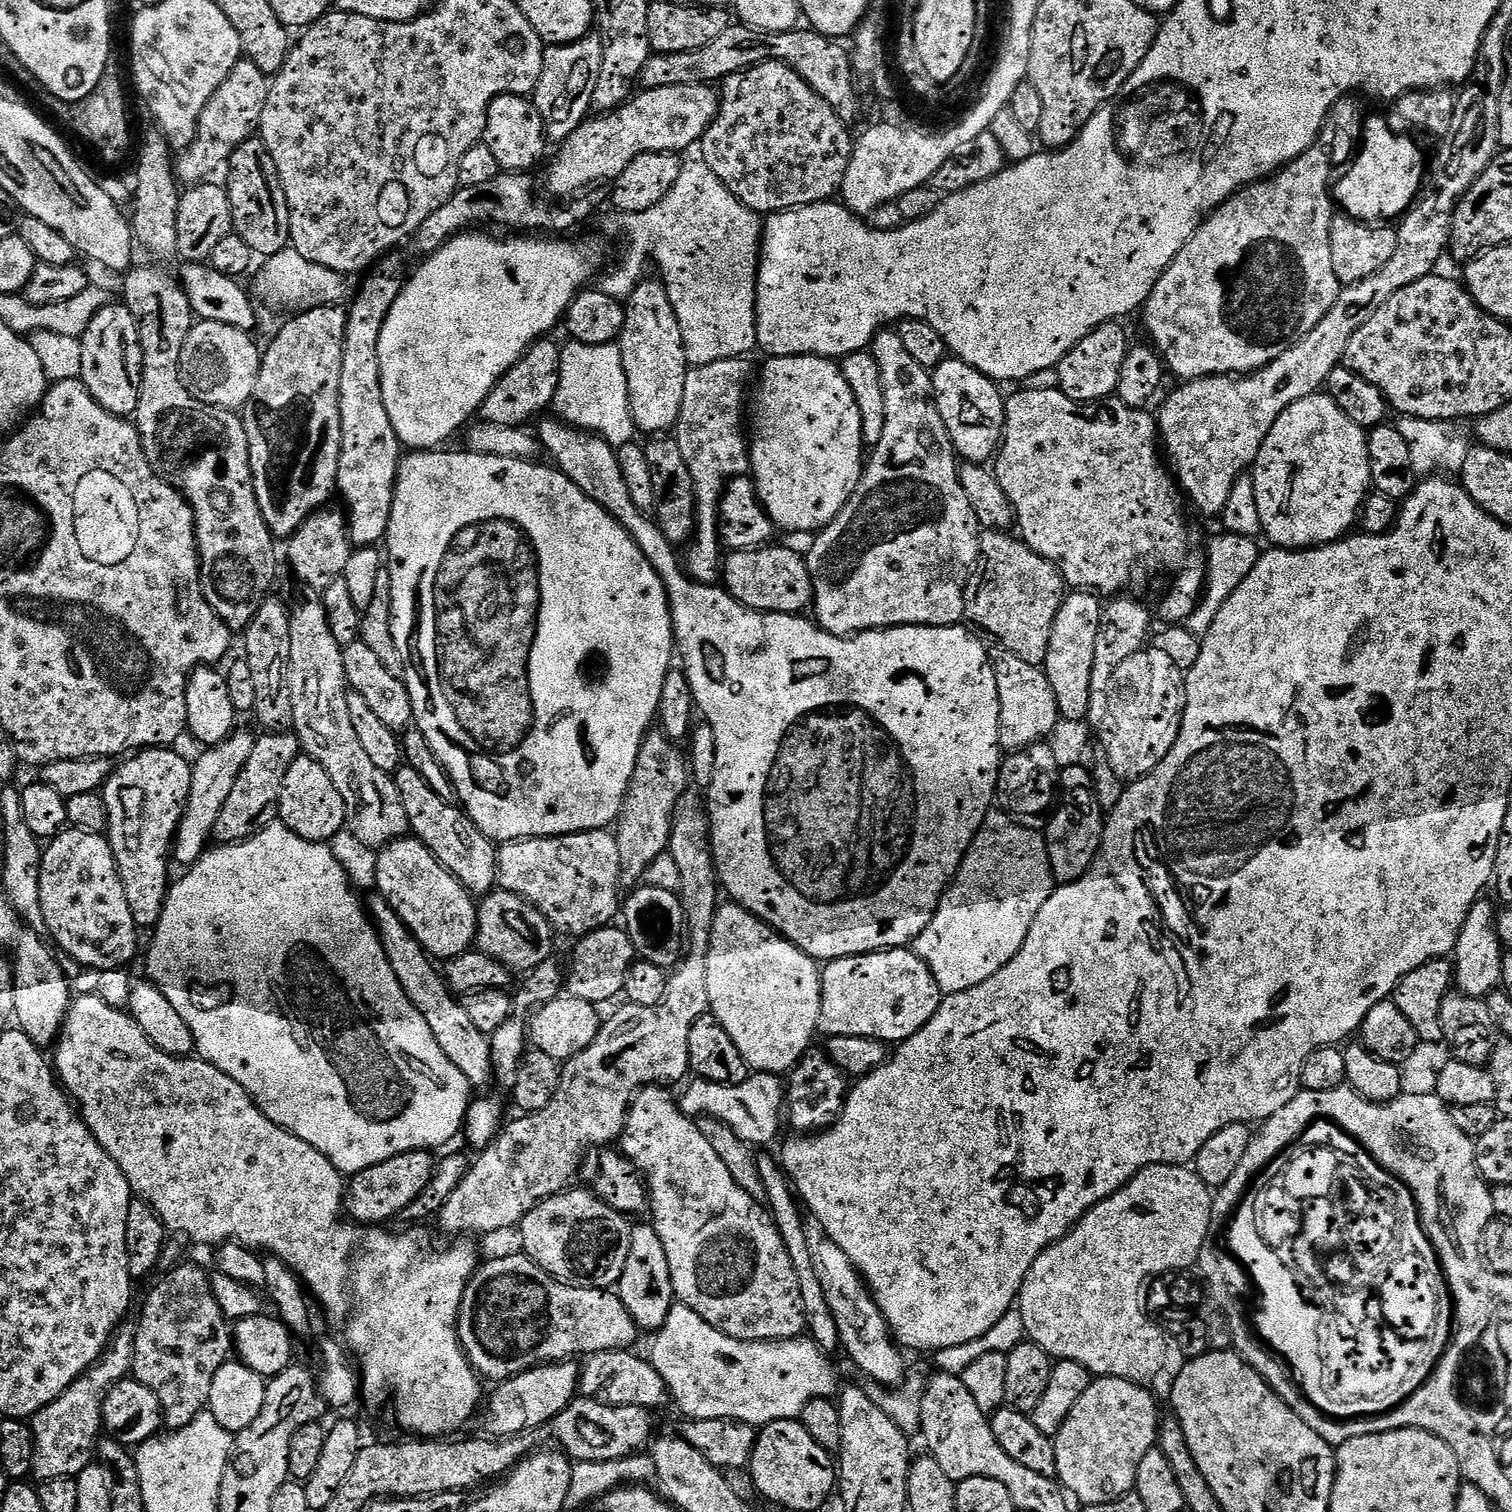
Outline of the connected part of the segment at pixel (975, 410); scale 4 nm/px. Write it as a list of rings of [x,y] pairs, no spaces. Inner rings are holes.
[[[946,358],[931,373],[932,391],[936,401],[936,409],[948,431],[948,437],[961,461],[970,464],[987,465],[1000,450],[1000,441],[1004,438],[1004,405],[1005,393],[1000,393],[1001,385],[991,380],[986,374],[974,370],[966,362],[955,358]]]

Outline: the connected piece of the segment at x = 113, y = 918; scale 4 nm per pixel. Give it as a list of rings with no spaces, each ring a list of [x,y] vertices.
[[[71,826],[65,827],[64,831],[43,849],[40,898],[42,917],[48,927],[51,943],[61,953],[64,951],[70,959],[77,960],[82,967],[96,968],[95,971],[101,973],[124,968],[135,958],[138,929],[134,914],[130,914],[130,902],[126,902],[126,890],[122,886],[114,850],[107,835],[86,834]]]

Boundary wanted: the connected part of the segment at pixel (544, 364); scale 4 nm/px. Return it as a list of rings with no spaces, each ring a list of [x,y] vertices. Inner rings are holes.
[[[552,338],[536,341],[484,399],[484,404],[479,410],[483,423],[499,428],[524,428],[527,420],[535,421],[541,415],[539,412],[543,408],[551,409],[560,377],[560,349],[561,345],[555,344]]]

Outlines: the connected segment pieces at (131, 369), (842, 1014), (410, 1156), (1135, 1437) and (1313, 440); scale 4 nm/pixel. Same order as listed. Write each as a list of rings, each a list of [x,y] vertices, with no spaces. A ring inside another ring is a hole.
[[[123,302],[105,303],[89,322],[84,335],[79,337],[82,346],[80,381],[90,390],[94,402],[115,416],[135,417],[142,386],[142,346],[134,314]]]
[[[908,948],[847,956],[823,965],[820,973],[819,1031],[825,1037],[857,1036],[885,1042],[909,1040],[938,1010],[942,993],[934,974]]]
[[[428,1150],[407,1152],[355,1173],[346,1184],[347,1215],[360,1226],[380,1226],[388,1222],[384,1220],[399,1217],[422,1195],[436,1173],[437,1161],[432,1156]]]
[[[1113,1376],[1093,1379],[1090,1390],[1082,1394],[1082,1399],[1074,1405],[1074,1410],[1070,1410],[1070,1418],[1066,1418],[1062,1430],[1054,1438],[1056,1476],[1069,1493],[1072,1491],[1080,1499],[1081,1505],[1119,1500],[1135,1489],[1138,1466],[1149,1450],[1157,1447],[1162,1419],[1155,1398],[1144,1388],[1147,1387],[1143,1383]]]
[[[1326,394],[1302,398],[1282,410],[1278,422],[1274,422],[1270,434],[1266,434],[1266,442],[1262,442],[1256,463],[1250,469],[1250,479],[1254,482],[1254,498],[1258,498],[1261,533],[1268,535],[1275,547],[1307,550],[1335,544],[1357,527],[1360,507],[1372,488],[1365,429],[1350,422]]]

